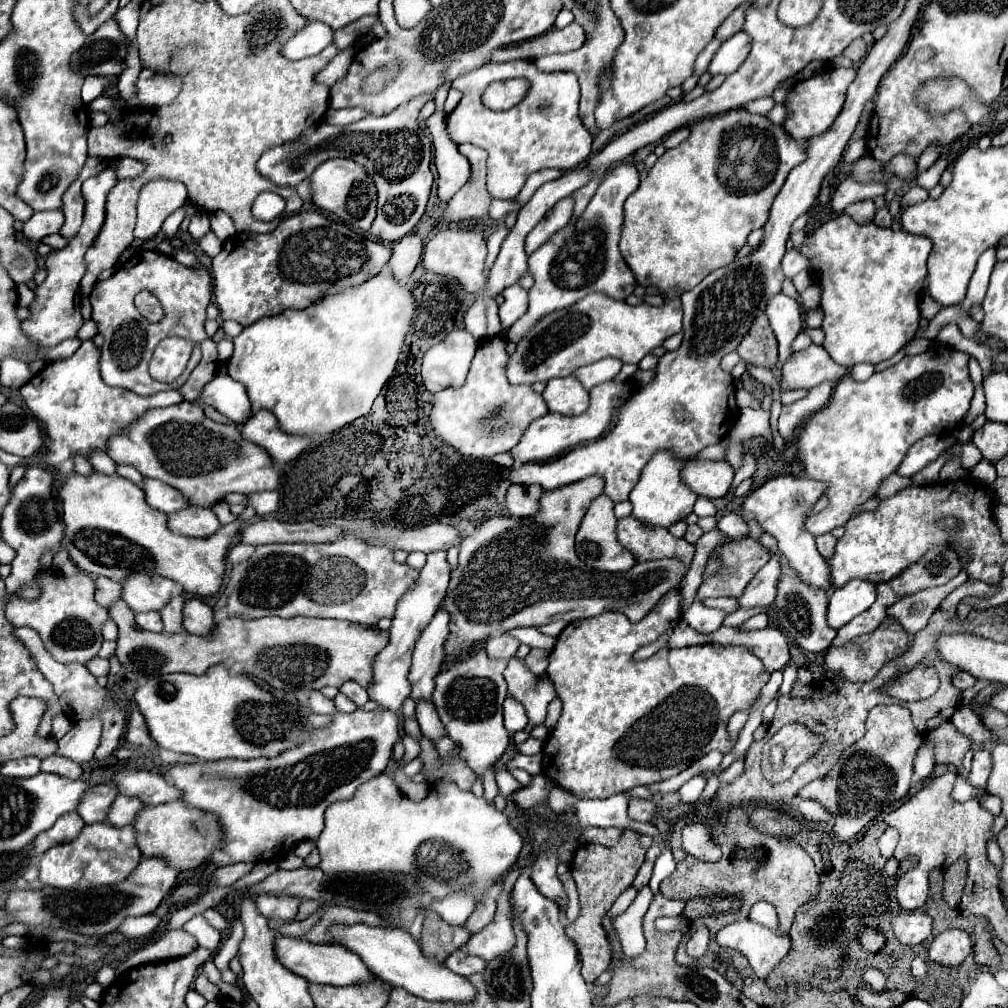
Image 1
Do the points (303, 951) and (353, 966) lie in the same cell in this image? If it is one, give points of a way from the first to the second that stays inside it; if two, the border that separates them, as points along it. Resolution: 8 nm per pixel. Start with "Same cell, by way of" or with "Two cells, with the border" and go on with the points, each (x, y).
Same cell, by way of (328, 961)

